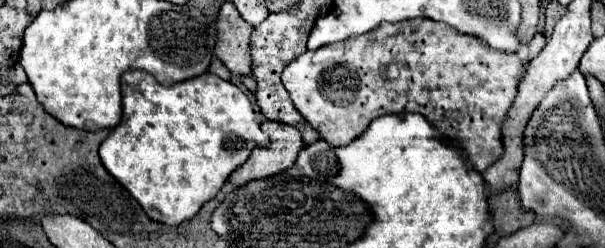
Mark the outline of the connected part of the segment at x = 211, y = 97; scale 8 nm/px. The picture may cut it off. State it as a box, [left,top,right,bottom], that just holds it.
[100,70,268,226]

